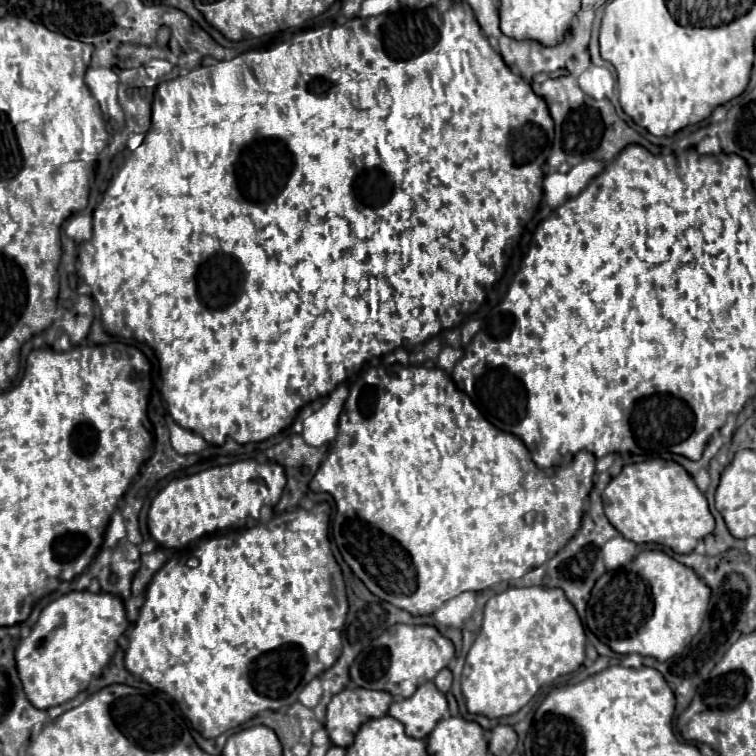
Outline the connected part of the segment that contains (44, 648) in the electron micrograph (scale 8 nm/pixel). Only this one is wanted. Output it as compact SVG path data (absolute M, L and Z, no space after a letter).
M71 591L51 601L41 611L29 637L15 651L27 699L37 709L49 709L87 689L89 681L109 665L117 649L117 639L127 627L129 619L123 601L113 593Z

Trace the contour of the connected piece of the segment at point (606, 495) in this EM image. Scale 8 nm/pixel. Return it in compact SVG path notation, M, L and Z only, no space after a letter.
M649 459L643 463L625 465L617 477L603 491L603 507L611 525L633 543L659 543L671 547L675 553L691 553L699 539L709 535L715 529L713 515L709 511L705 495L695 485L693 477L675 461Z

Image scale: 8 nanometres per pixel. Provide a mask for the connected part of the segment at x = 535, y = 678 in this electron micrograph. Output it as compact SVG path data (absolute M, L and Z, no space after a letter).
M509 587L487 601L481 633L467 653L461 677L467 709L491 719L513 715L541 685L575 671L583 659L585 629L559 587Z

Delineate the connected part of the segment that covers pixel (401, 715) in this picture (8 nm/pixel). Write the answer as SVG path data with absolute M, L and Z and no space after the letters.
M433 681L423 683L411 697L389 707L389 715L403 723L405 733L415 739L427 737L447 711L447 697Z

